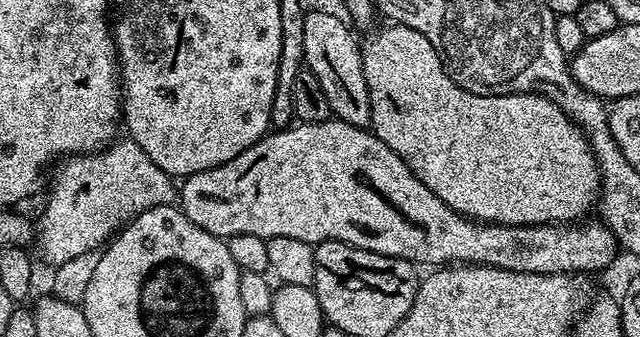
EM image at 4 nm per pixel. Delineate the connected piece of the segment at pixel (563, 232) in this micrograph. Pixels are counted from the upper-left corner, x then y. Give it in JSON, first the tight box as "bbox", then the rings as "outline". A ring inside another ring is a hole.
{"bbox":[178,118,618,276],"outline":[[[335,118],[309,124],[296,122],[269,131],[254,146],[242,150],[238,158],[222,162],[222,166],[183,177],[178,188],[178,207],[186,214],[186,218],[190,218],[190,222],[194,222],[194,226],[202,226],[202,230],[221,238],[234,234],[254,234],[266,241],[298,238],[298,242],[313,246],[327,240],[337,240],[355,248],[370,250],[374,254],[409,260],[417,266],[450,266],[461,262],[555,276],[600,272],[611,266],[612,259],[618,253],[616,235],[603,222],[510,226],[461,216],[446,206],[446,202],[442,202],[434,190],[426,190],[410,166],[406,166],[406,162],[398,158],[398,154],[394,154],[386,142],[378,139],[375,132],[350,126],[350,122]]]}

